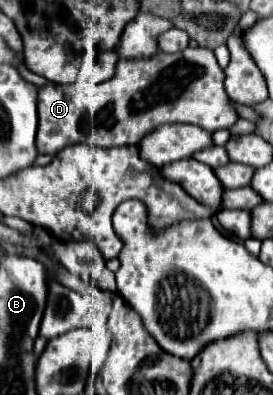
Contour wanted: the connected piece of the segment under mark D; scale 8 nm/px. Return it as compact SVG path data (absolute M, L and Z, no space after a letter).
M186 47L180 53L156 53L146 59L118 59L116 75L100 83L96 89L78 85L48 85L38 93L38 133L36 147L42 155L56 155L64 147L76 143L88 143L96 147L122 147L136 145L146 133L164 123L190 123L206 131L230 129L236 123L236 113L224 89L224 71L216 63L216 57L206 47Z

